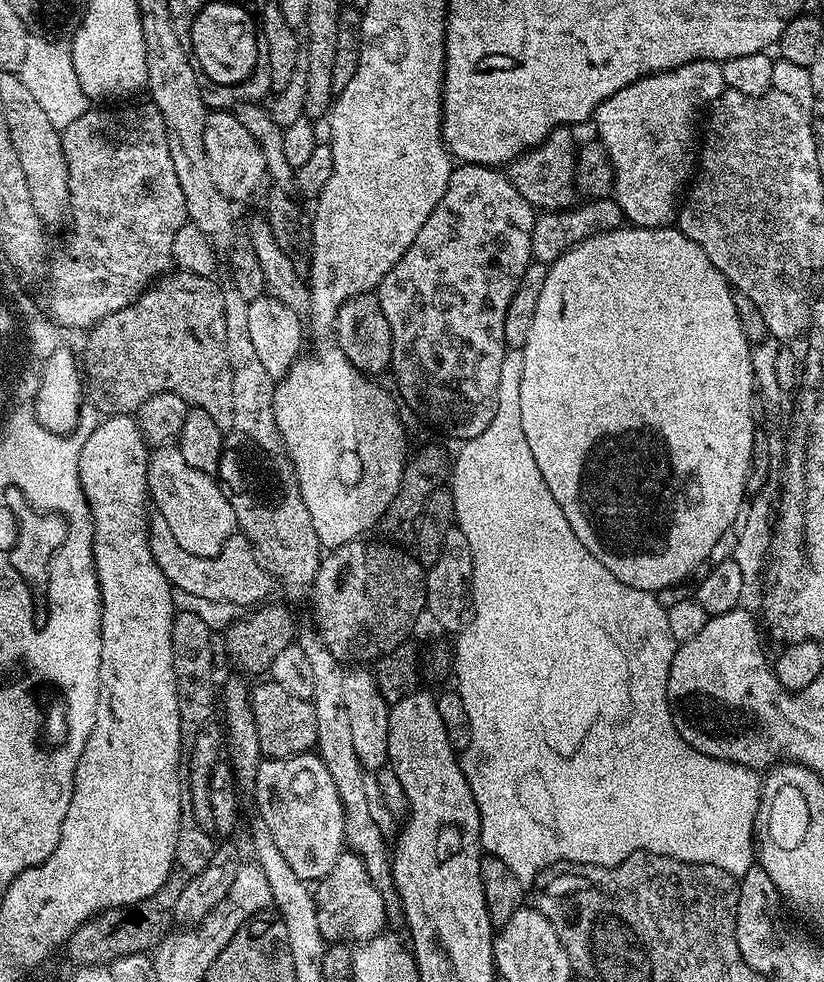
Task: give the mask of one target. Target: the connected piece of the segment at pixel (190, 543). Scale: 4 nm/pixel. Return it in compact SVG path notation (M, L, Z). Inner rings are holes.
M160 446L149 455L148 495L154 508L156 504L155 511L164 519L166 526L170 526L174 538L178 538L178 546L190 554L198 554L202 558L218 556L224 543L237 531L236 515L219 483L202 470L194 470L194 466L182 458L179 447Z

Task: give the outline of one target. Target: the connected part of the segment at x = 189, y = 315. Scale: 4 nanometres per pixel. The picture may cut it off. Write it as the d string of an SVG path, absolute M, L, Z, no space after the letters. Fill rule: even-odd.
M173 270L149 284L136 303L92 325L84 344L82 376L86 381L87 399L101 417L135 414L146 398L159 392L173 392L191 407L206 410L220 432L228 434L233 431L234 394L230 394L232 371L226 354L224 294L221 285L214 281L212 276Z

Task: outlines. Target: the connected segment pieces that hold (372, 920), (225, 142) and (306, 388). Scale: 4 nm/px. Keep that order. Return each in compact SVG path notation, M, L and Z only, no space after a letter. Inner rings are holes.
M341 852L330 873L315 887L318 924L325 941L363 942L382 932L386 927L388 909L381 892L374 886L366 872L366 866L356 852Z
M228 110L209 111L204 127L204 149L210 162L210 174L214 178L214 186L226 194L233 202L244 200L260 183L266 180L266 158L260 149L260 143L238 122L235 114Z
M331 339L318 341L313 346L312 353L309 356L307 354L297 356L283 379L276 380L274 422L278 422L280 437L296 471L298 486L302 490L302 502L306 502L306 510L310 510L310 519L314 521L314 534L318 534L321 545L328 550L342 546L351 540L361 539L367 533L364 532L367 528L375 529L379 525L380 520L390 506L390 502L394 502L394 494L398 494L398 486L402 482L404 466L410 456L408 440L404 437L404 424L400 421L399 414L396 413L397 401L391 391L388 393L386 389L379 388L372 380L375 379L369 378L365 373L358 371L346 358L346 354L342 354L342 350Z

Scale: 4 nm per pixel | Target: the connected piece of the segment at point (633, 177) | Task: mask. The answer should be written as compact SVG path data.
M692 60L668 72L641 76L596 107L599 141L616 169L614 198L629 225L667 228L677 219L682 193L698 160L692 123L700 107L711 105L725 90L717 61Z

